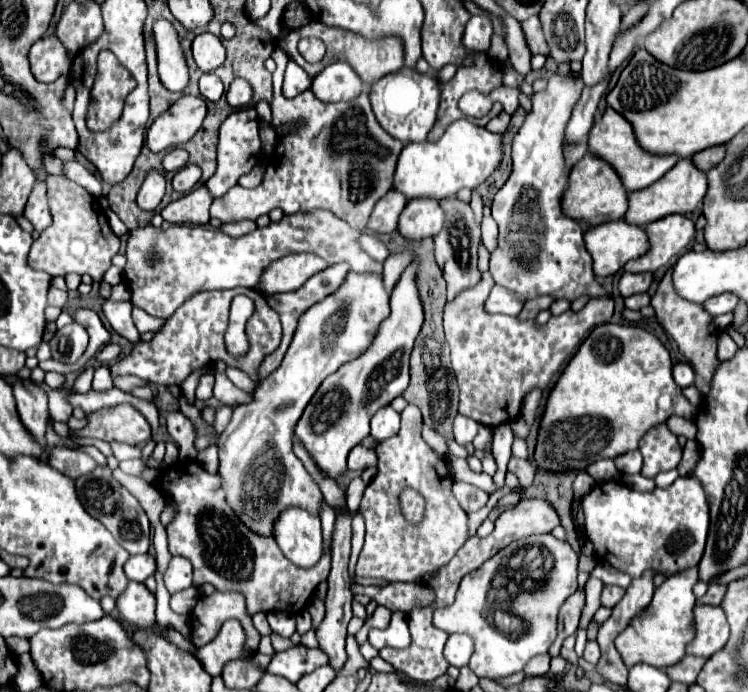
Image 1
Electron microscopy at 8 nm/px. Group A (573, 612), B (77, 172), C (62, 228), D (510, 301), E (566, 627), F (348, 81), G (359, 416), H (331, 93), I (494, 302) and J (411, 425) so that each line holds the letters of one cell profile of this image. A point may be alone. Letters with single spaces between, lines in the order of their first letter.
A E
B
C
D I
F H
G
J

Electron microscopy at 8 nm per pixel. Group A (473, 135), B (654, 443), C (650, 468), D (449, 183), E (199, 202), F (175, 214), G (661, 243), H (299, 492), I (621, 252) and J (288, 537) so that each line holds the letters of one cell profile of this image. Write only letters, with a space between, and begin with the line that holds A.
A D
B C
E F
G
H
I
J

